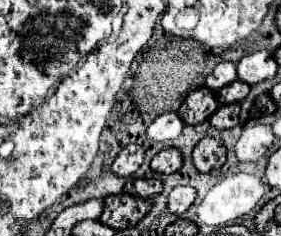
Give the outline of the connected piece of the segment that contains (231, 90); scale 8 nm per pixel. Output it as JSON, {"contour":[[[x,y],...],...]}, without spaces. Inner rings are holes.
{"contour":[[[233,81],[233,83],[225,85],[223,89],[219,89],[219,91],[215,93],[215,97],[217,97],[217,101],[219,101],[221,105],[231,105],[231,103],[243,101],[247,93],[249,93],[249,85],[247,85],[247,83],[243,83],[243,81]]]}

